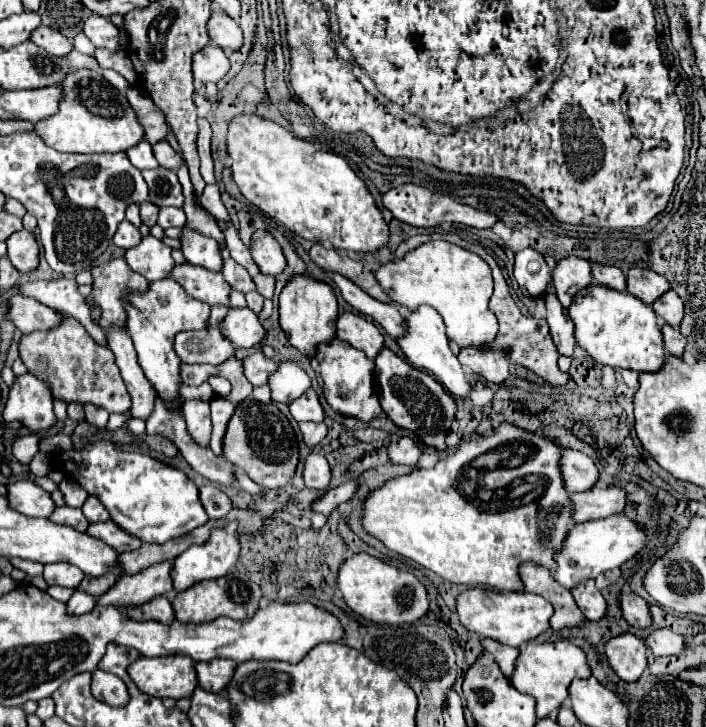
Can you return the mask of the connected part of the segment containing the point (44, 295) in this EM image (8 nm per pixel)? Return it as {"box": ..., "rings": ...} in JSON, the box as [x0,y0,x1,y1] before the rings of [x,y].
{"box":[18,277,108,347],"rings":[[[60,277],[56,281],[34,281],[34,283],[18,283],[22,295],[26,297],[34,297],[38,299],[40,303],[64,313],[64,315],[70,315],[70,317],[76,317],[76,321],[80,321],[86,331],[90,333],[90,337],[100,343],[102,347],[108,347],[108,339],[106,339],[106,333],[102,327],[98,327],[96,323],[92,323],[92,317],[90,317],[90,309],[88,305],[84,303],[84,297],[76,291],[76,281],[74,279],[66,279],[66,277]]]}

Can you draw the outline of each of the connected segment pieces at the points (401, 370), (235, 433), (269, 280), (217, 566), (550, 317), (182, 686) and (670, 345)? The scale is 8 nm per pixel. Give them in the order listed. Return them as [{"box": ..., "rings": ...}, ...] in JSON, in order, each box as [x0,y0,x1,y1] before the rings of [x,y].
[{"box":[374,347,456,449],"rings":[[[384,347],[378,353],[374,363],[376,363],[374,377],[380,385],[380,405],[382,405],[384,413],[398,427],[414,431],[426,445],[444,449],[446,447],[444,437],[456,415],[454,397],[450,393],[446,393],[446,389],[432,375],[416,369],[412,363],[408,363],[404,357],[398,357],[388,347]]]},{"box":[224,399,300,489],"rings":[[[248,399],[244,401],[244,405],[236,407],[236,413],[228,423],[224,437],[224,457],[234,467],[246,471],[248,477],[260,487],[280,489],[296,473],[300,447],[290,421],[274,403],[260,403],[256,399]]]},{"box":[254,273,274,297],"rings":[[[258,273],[256,277],[254,277],[254,283],[256,283],[256,291],[262,295],[262,297],[272,297],[272,293],[274,293],[274,277],[270,277],[270,275],[264,275],[264,273]]]},{"box":[170,523,240,593],"rings":[[[230,523],[224,529],[214,529],[212,535],[210,535],[210,541],[206,545],[192,545],[180,557],[174,559],[172,571],[170,571],[174,591],[182,593],[182,591],[190,589],[198,581],[218,579],[222,575],[228,575],[230,569],[238,561],[238,551],[240,551],[240,539],[238,539],[238,533],[236,533],[236,523]]]},{"box":[544,291,574,355],"rings":[[[548,291],[544,297],[544,305],[546,305],[546,321],[550,325],[550,335],[558,347],[558,351],[562,355],[572,355],[574,353],[574,325],[572,319],[568,317],[566,309],[560,305],[558,297],[554,291]]]},{"box":[128,655,198,701],"rings":[[[170,655],[170,657],[156,657],[156,659],[140,657],[138,661],[134,661],[128,667],[128,673],[142,693],[152,695],[152,697],[160,697],[160,699],[164,699],[164,697],[170,697],[176,701],[178,699],[190,699],[194,689],[198,687],[194,661],[188,655]]]},{"box":[662,323,686,355],"rings":[[[664,323],[662,325],[662,337],[664,337],[664,347],[666,347],[666,351],[670,353],[670,355],[682,355],[682,351],[684,351],[684,345],[686,345],[686,341],[684,341],[684,337],[680,335],[680,331],[678,329],[672,329],[668,323]]]}]

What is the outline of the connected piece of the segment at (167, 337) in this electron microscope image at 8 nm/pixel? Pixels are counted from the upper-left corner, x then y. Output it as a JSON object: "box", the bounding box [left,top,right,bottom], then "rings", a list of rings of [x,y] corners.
{"box":[128,279,210,413],"rings":[[[160,279],[150,283],[148,293],[130,293],[128,303],[128,335],[134,341],[134,349],[138,353],[138,363],[146,375],[146,379],[156,389],[158,397],[172,413],[182,413],[182,401],[178,389],[182,385],[180,377],[180,357],[174,351],[174,335],[178,331],[188,331],[192,327],[206,327],[206,319],[210,315],[210,307],[202,301],[196,301],[184,293],[184,289],[172,279]]]}

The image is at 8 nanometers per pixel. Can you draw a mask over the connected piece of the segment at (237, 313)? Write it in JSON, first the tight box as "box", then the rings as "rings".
{"box":[220,309,266,347],"rings":[[[230,309],[220,325],[224,337],[232,339],[236,347],[262,347],[266,343],[266,329],[258,321],[258,315],[250,309]]]}

